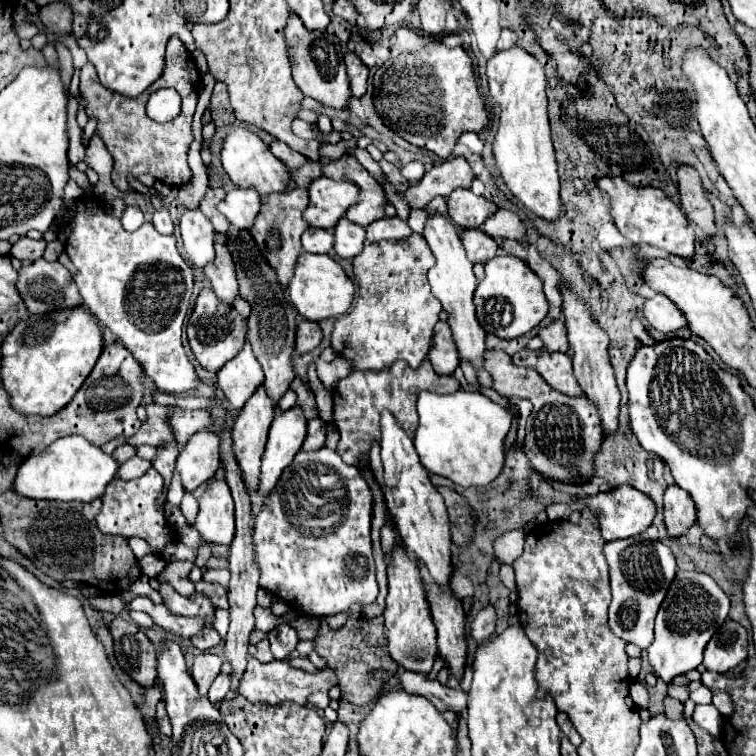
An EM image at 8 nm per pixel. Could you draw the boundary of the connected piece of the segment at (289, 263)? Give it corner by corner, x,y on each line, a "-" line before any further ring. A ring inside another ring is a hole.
293,188
291,192
269,194
263,200
261,210
255,218
255,224
251,228
251,234
257,242
257,246
261,248
267,262
277,270
277,278
283,284
283,288
289,284
289,280
293,276
295,260
303,250
301,248
301,234
309,228
309,224
303,220
303,210
307,208
307,202
309,202
307,188

